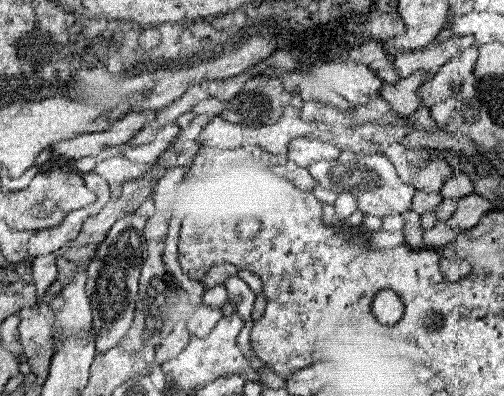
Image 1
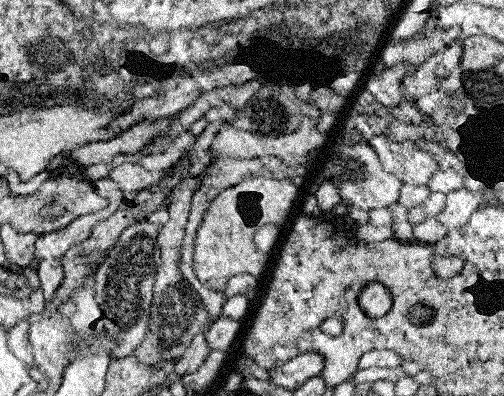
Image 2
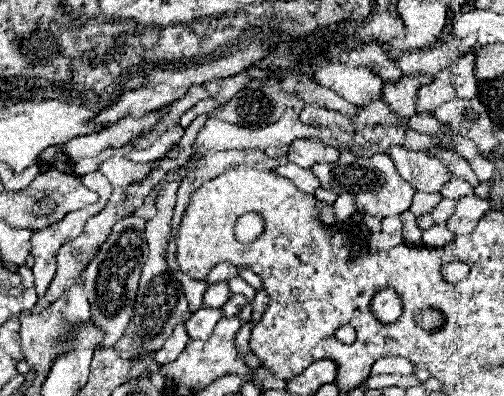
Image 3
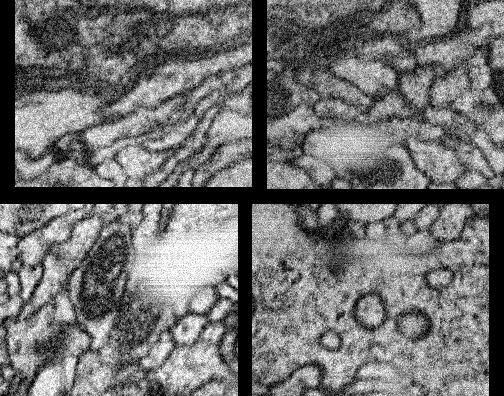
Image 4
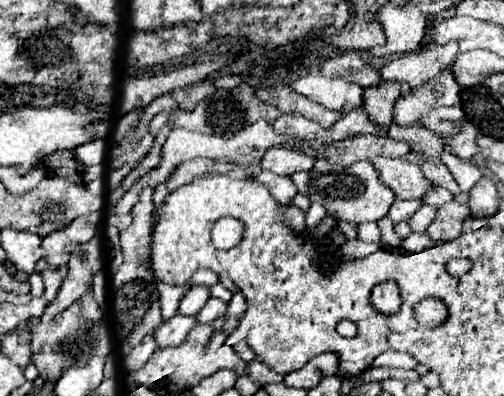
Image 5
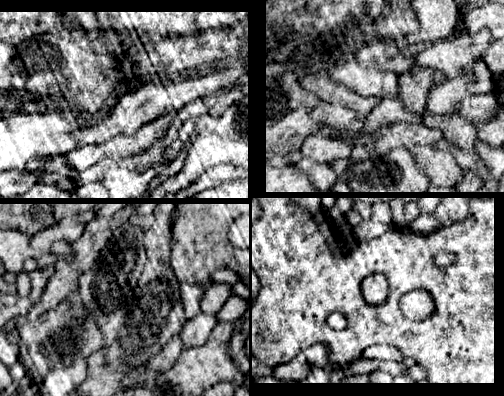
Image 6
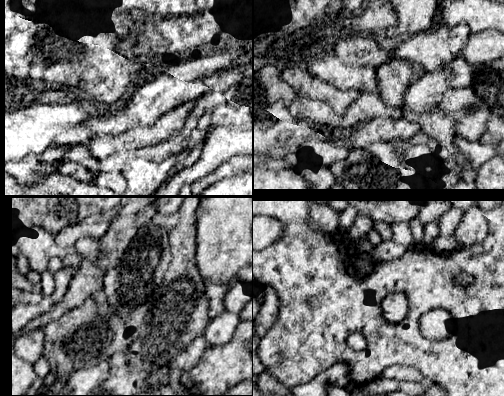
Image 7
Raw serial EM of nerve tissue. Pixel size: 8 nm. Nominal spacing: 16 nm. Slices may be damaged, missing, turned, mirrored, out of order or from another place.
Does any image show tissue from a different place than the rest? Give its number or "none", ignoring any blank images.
none

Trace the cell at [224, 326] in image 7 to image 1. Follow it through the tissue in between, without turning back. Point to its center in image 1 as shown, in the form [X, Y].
[205, 318]

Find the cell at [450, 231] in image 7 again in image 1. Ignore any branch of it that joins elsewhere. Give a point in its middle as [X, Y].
[447, 207]

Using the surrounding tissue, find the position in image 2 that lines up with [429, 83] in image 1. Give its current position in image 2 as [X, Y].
[413, 74]

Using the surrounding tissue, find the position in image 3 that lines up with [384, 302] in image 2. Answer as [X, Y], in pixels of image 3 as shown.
[395, 309]

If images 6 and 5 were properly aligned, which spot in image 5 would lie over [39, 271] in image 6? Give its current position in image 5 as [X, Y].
[53, 272]

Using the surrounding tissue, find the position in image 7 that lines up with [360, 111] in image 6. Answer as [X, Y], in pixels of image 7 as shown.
[339, 104]

